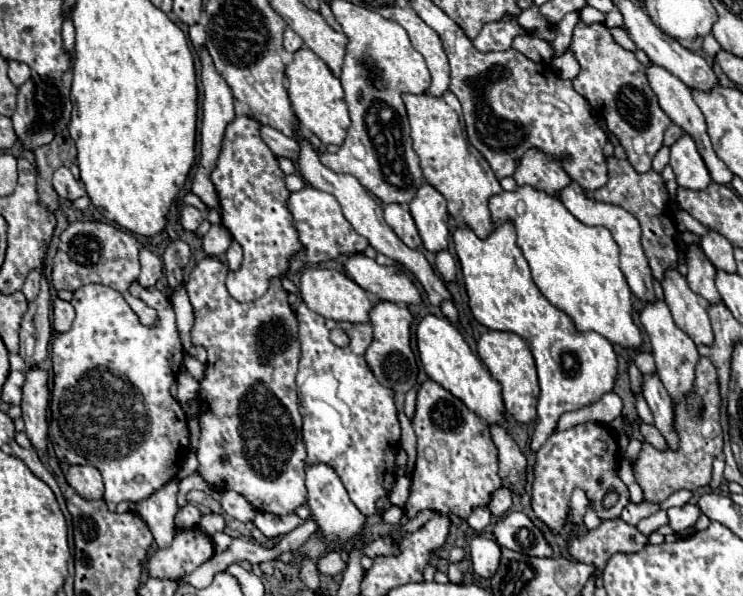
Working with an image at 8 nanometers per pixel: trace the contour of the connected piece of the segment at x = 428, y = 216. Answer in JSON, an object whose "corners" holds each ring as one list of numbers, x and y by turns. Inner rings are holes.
{"corners":[[423,183,415,199,409,203,409,209,425,249,429,253,445,251,449,245,449,229,447,229,449,213,443,195,429,183]]}

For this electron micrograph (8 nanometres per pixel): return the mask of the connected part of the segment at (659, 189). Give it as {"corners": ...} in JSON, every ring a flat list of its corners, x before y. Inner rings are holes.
{"corners":[[609,157,607,159,607,167,609,167,609,181,605,187,597,189,593,193,595,199,603,201,603,203,613,203,619,205,623,209,627,209,629,213,633,213,637,217,637,221,641,223,641,243,645,249,645,255,649,257,649,267,653,271,653,277,663,283,663,275,667,269,677,269,677,229,675,229,675,221,671,217,669,205,667,205,667,189,665,183,661,179,659,173,655,171,647,171,647,173,637,173,631,163,627,159,615,159]]}

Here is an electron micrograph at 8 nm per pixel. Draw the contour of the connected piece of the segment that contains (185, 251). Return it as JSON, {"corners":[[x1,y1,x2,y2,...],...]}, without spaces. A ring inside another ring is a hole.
{"corners":[[171,241,163,253,163,267,165,267,165,277,169,281,169,285,177,291,181,281,183,281,183,269,189,263,189,245,185,241]]}

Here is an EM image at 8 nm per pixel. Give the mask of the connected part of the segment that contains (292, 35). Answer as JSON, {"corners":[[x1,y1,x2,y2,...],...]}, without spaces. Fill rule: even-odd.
{"corners":[[287,27,285,35,283,35,283,47,285,47,285,51,295,53,297,49,303,47,303,39,295,31,291,31,291,27]]}

